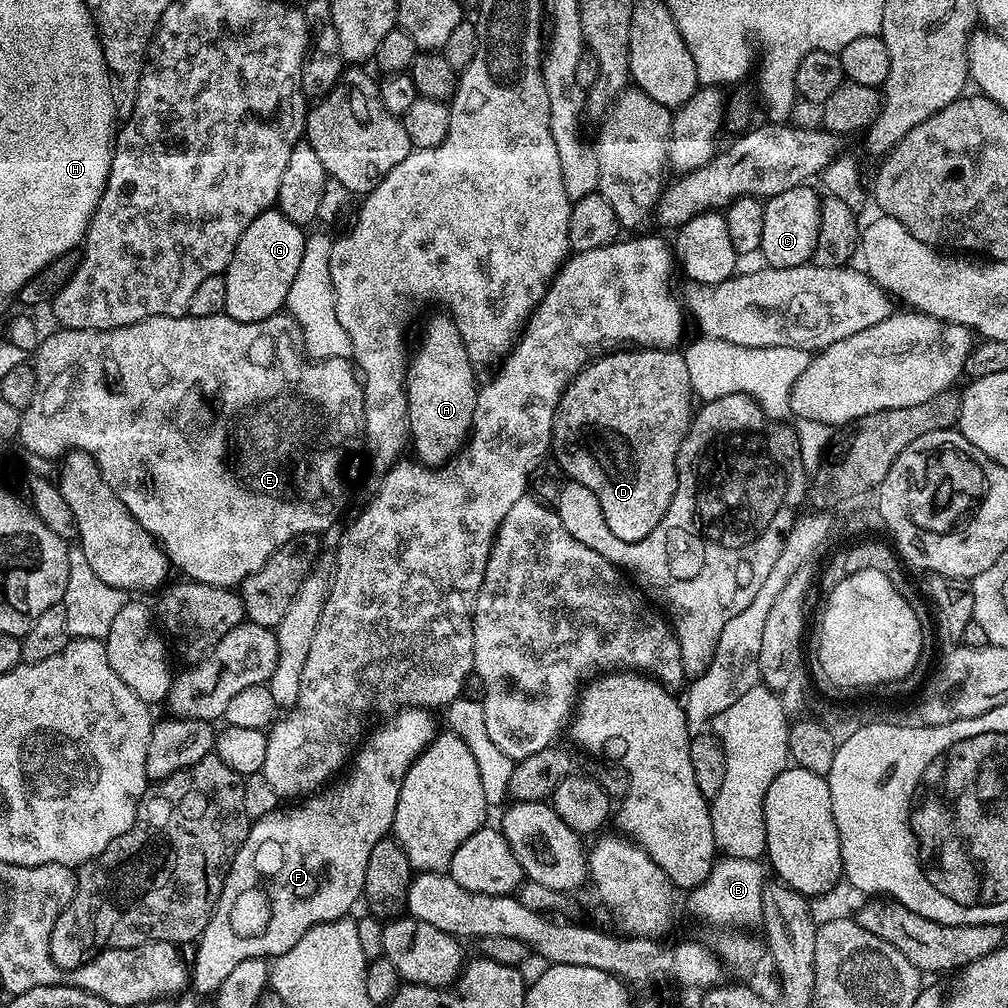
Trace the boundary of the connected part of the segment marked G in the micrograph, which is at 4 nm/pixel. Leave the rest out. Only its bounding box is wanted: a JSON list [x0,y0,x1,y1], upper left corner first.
[223,207,306,322]

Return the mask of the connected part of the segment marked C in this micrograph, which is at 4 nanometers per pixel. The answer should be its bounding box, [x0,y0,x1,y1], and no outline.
[759,184,821,268]

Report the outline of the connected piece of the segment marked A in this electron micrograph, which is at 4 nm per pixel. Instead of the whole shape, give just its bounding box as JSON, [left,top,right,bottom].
[404,315,477,468]

